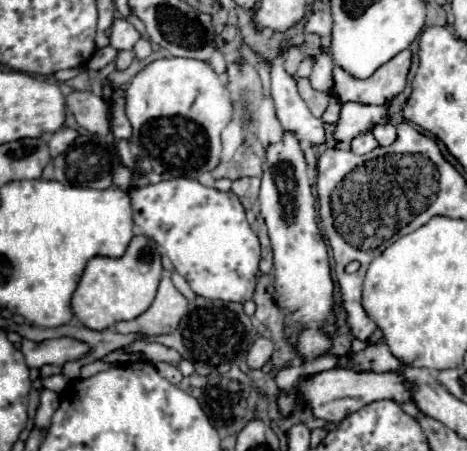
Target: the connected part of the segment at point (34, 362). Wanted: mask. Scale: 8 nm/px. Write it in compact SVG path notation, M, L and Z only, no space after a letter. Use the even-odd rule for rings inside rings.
M62 336L56 340L44 340L44 342L22 342L22 352L26 356L28 368L42 368L46 364L58 364L62 366L68 360L80 360L90 354L90 346L86 342Z

